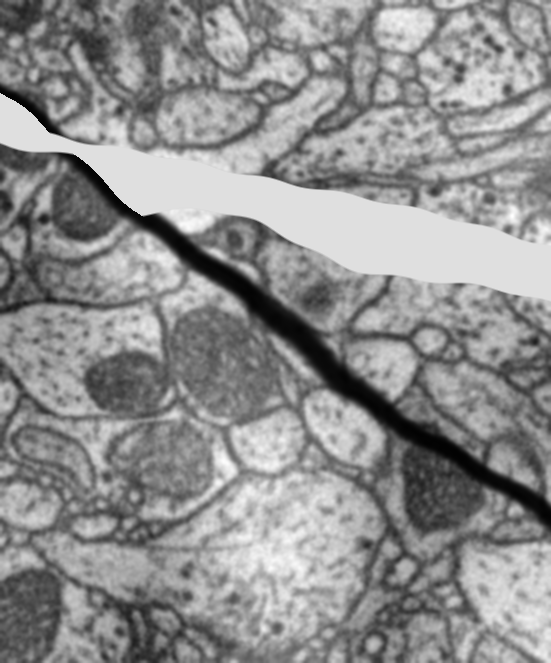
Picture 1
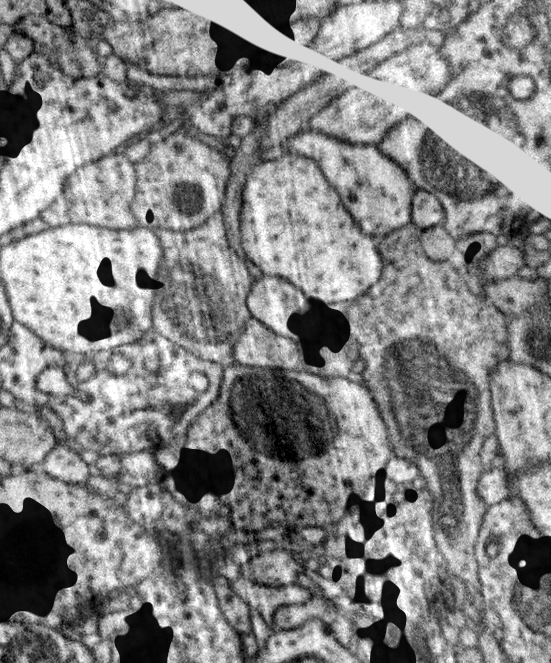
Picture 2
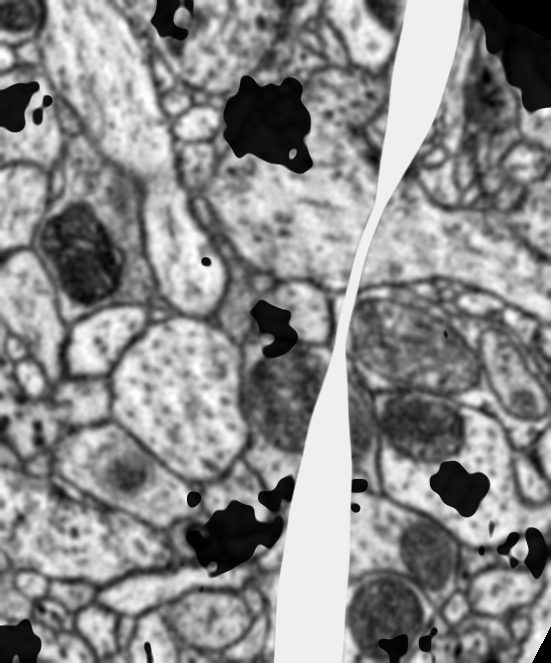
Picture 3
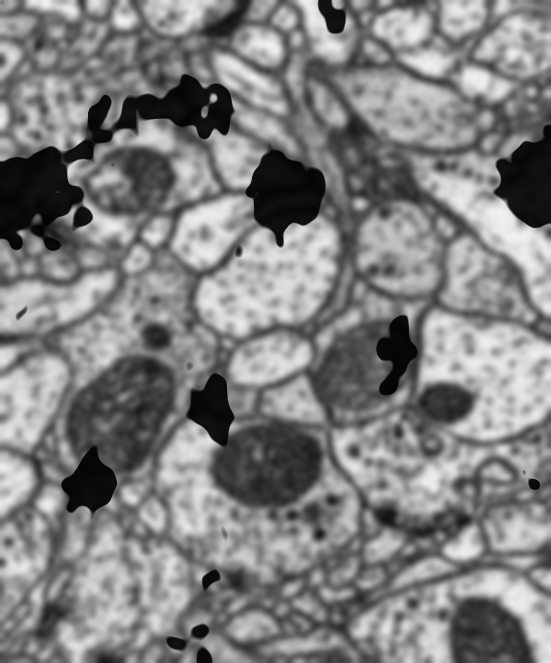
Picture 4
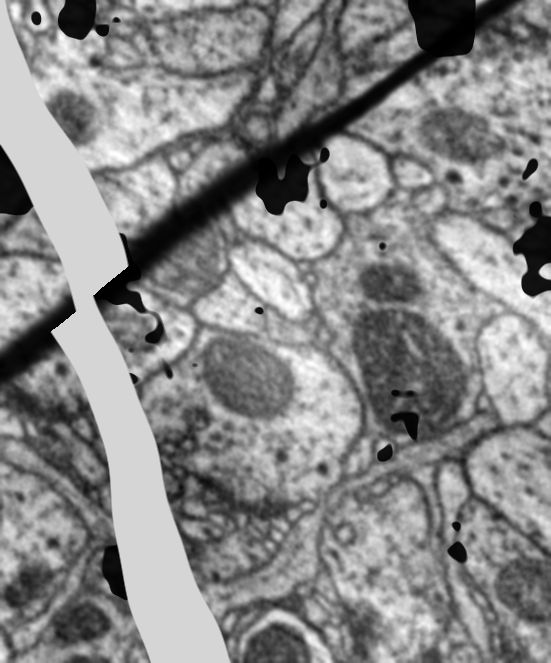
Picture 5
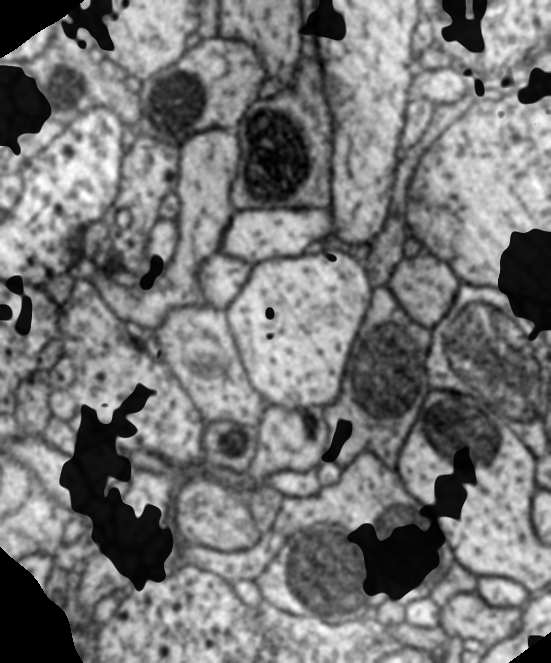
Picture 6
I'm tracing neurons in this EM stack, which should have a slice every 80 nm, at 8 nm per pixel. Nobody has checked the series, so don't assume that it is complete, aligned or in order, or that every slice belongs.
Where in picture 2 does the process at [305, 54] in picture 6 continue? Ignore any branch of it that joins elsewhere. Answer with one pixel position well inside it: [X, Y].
[428, 348]

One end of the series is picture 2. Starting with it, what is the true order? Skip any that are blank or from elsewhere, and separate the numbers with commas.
2, 4, 5, 1, 3, 6

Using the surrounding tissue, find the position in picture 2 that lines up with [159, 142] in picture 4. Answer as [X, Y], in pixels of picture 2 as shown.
[456, 88]

